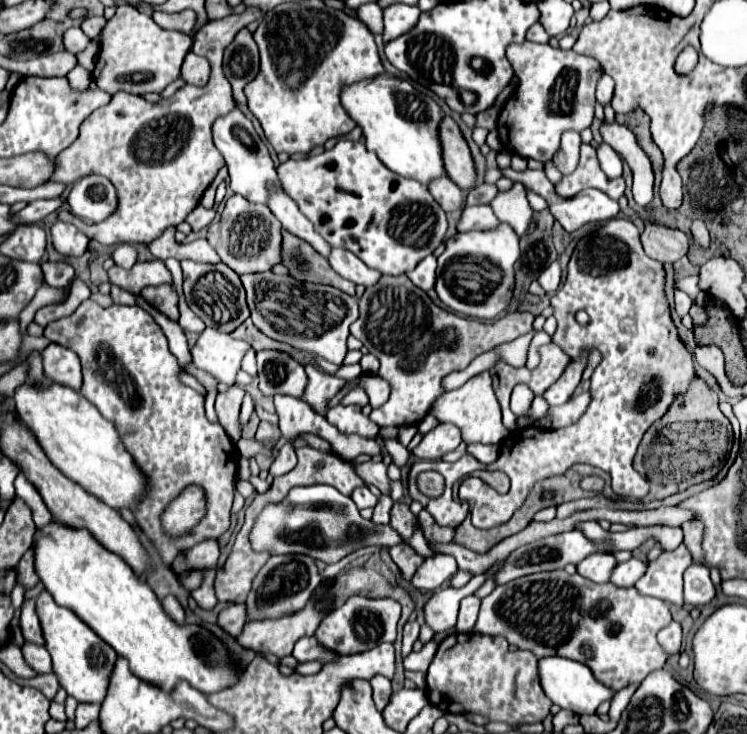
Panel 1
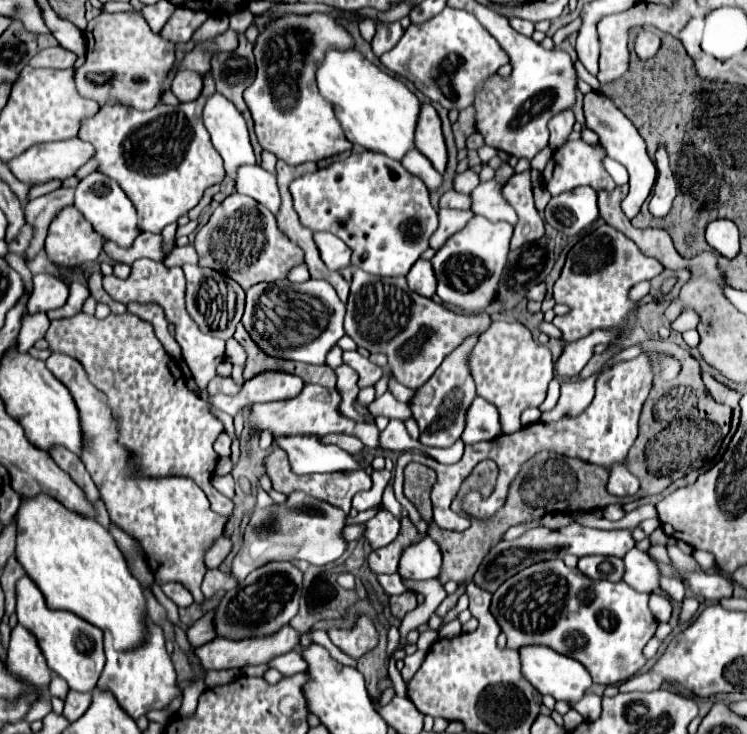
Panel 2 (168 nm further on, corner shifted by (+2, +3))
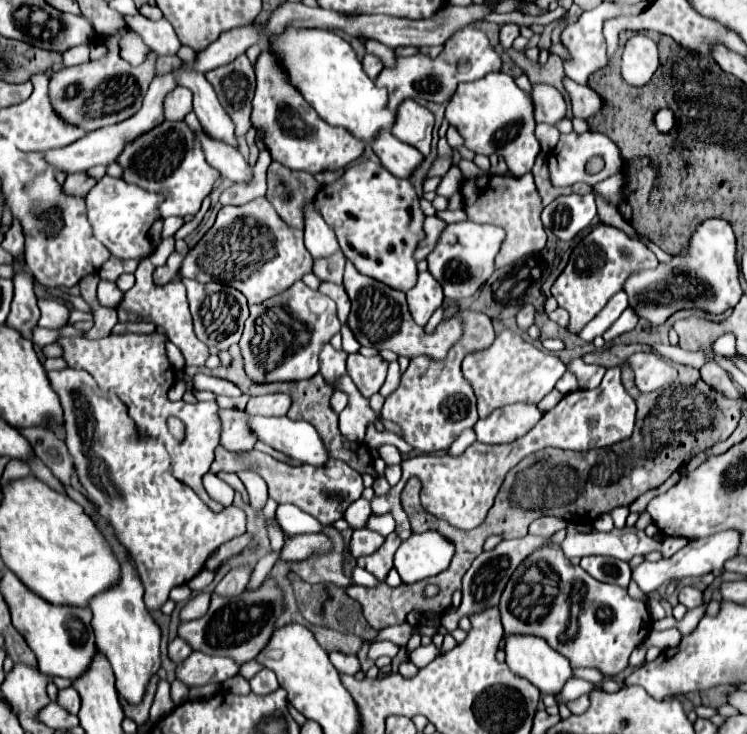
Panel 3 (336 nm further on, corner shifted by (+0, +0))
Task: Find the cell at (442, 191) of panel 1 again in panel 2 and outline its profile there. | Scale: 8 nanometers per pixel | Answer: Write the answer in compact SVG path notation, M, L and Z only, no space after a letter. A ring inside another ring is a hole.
M409 150L403 158L401 158L401 164L407 172L411 172L413 176L421 178L429 190L435 190L439 188L441 184L441 174L433 168L433 164L419 152L419 150Z

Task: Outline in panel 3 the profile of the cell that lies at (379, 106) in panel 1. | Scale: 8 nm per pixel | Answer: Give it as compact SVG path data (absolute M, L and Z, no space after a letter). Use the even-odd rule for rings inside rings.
M289 29L273 37L271 49L285 63L289 79L329 125L345 127L363 143L373 143L381 131L391 131L397 111L389 109L389 91L379 89L363 71L353 47L333 31Z

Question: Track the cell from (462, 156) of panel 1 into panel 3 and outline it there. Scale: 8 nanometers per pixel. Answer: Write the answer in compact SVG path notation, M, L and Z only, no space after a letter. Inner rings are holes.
M405 99L397 109L397 121L391 133L399 141L419 149L423 155L429 155L431 139L433 139L431 137L433 123L435 123L435 117L427 107L415 103L413 99Z

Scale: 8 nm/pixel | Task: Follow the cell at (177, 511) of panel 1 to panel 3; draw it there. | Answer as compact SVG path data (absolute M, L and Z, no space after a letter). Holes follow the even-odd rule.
M65 367L59 371L49 371L47 377L57 395L61 395L67 433L65 441L69 453L75 459L79 483L87 491L89 499L95 503L99 515L105 517L109 525L115 529L117 539L133 555L137 563L137 573L145 587L147 609L159 609L167 601L169 591L177 585L189 583L203 569L205 561L211 557L213 551L217 551L223 543L231 541L233 537L245 533L247 515L243 509L237 509L233 505L225 507L221 513L215 513L197 497L197 493L191 487L175 479L169 471L171 459L163 443L159 439L141 437L137 433L135 421L127 415L127 407L119 399L115 405L113 401L99 397L97 383L87 371Z

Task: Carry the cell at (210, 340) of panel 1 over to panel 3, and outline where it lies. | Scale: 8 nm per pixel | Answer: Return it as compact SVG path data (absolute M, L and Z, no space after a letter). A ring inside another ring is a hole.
M143 259L139 263L139 267L135 271L135 279L137 279L135 285L125 293L125 299L121 299L121 303L117 305L119 321L131 321L131 319L153 321L155 325L163 327L167 337L169 337L169 341L175 343L181 349L187 365L203 367L205 361L209 359L209 347L195 337L183 281L175 279L175 281L169 281L167 285L157 285L157 283L153 283L153 269L155 267L153 267L153 263L149 259Z

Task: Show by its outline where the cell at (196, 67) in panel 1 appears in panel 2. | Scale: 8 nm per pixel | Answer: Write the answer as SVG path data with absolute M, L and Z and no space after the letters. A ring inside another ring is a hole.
M179 72L171 84L171 92L179 102L193 102L203 90L203 78L197 72Z

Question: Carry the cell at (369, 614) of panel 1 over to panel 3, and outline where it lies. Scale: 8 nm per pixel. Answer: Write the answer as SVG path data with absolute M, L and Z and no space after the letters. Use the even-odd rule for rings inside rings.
M331 651L329 653L329 659L331 663L341 671L341 673L347 673L347 675L355 675L359 671L359 659L355 659L355 655L345 655L341 651Z

